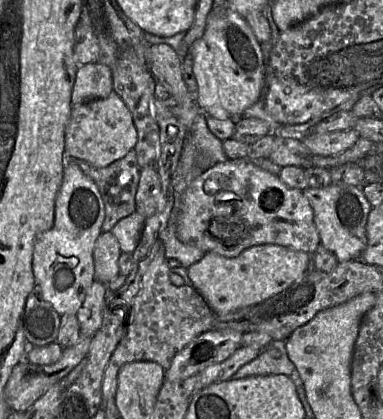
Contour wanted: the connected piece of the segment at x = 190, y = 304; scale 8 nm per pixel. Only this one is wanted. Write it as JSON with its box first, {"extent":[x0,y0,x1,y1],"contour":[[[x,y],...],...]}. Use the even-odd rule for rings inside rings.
{"extent":[102,247,214,402],"contour":[[[161,247],[145,273],[139,293],[133,300],[126,333],[113,352],[104,372],[102,396],[104,402],[115,399],[118,374],[127,363],[150,361],[167,370],[174,357],[200,334],[213,327],[214,313],[204,298],[190,286],[175,286],[169,279],[171,272],[165,250]]]}

